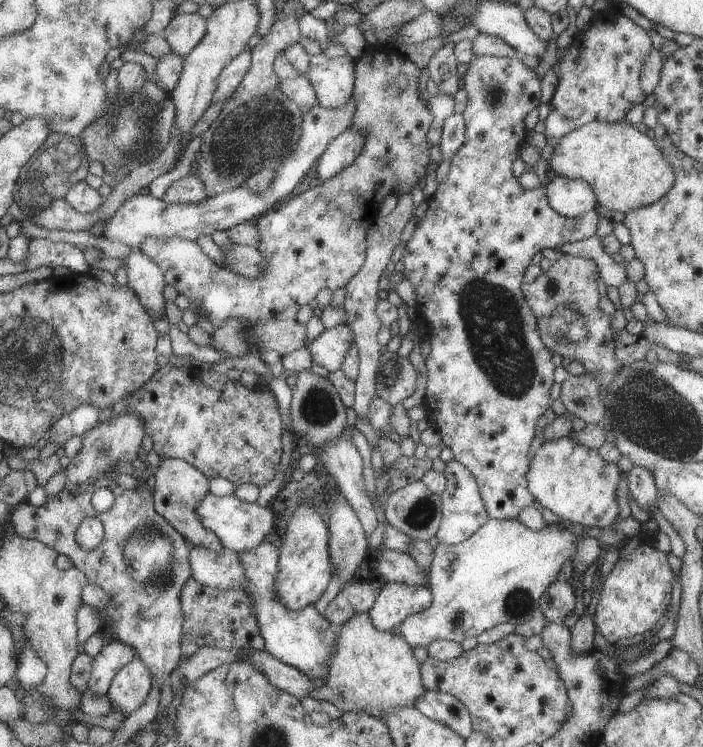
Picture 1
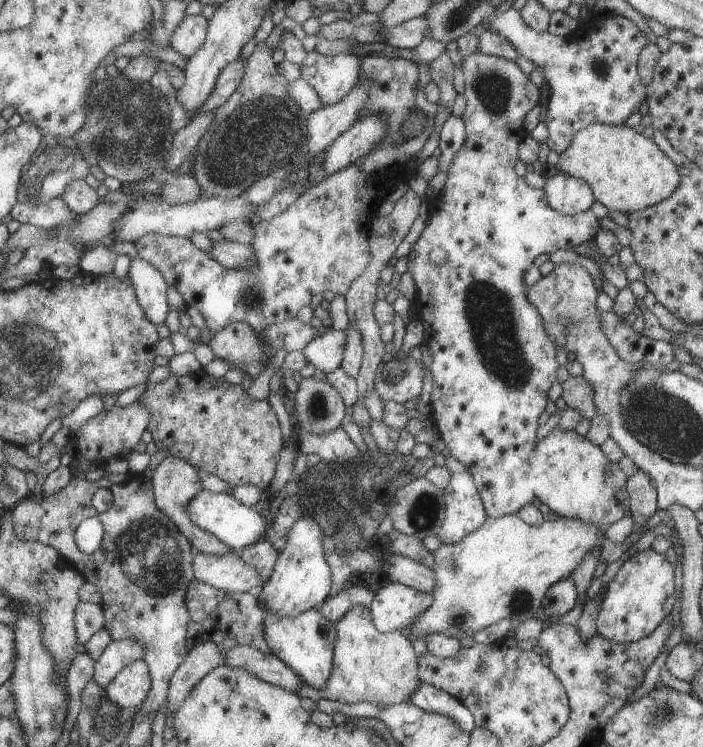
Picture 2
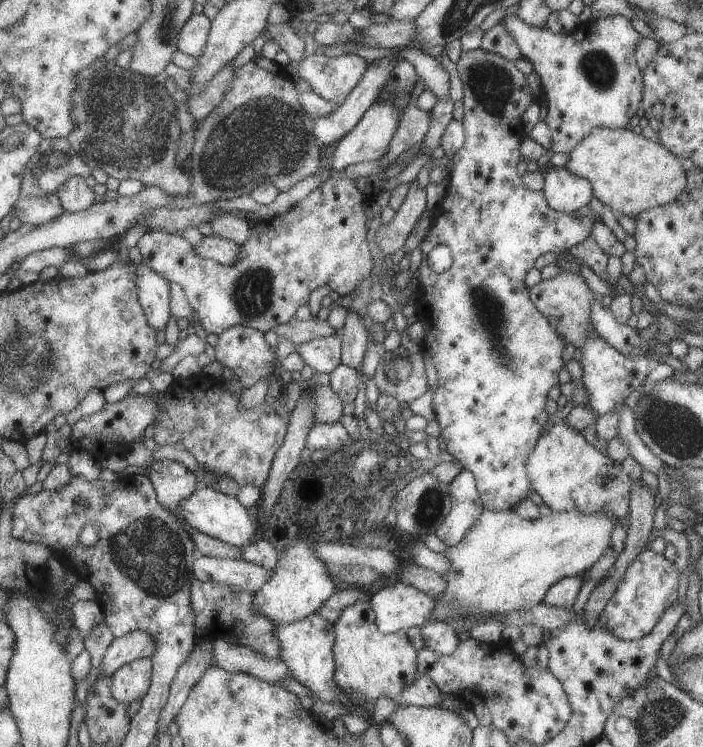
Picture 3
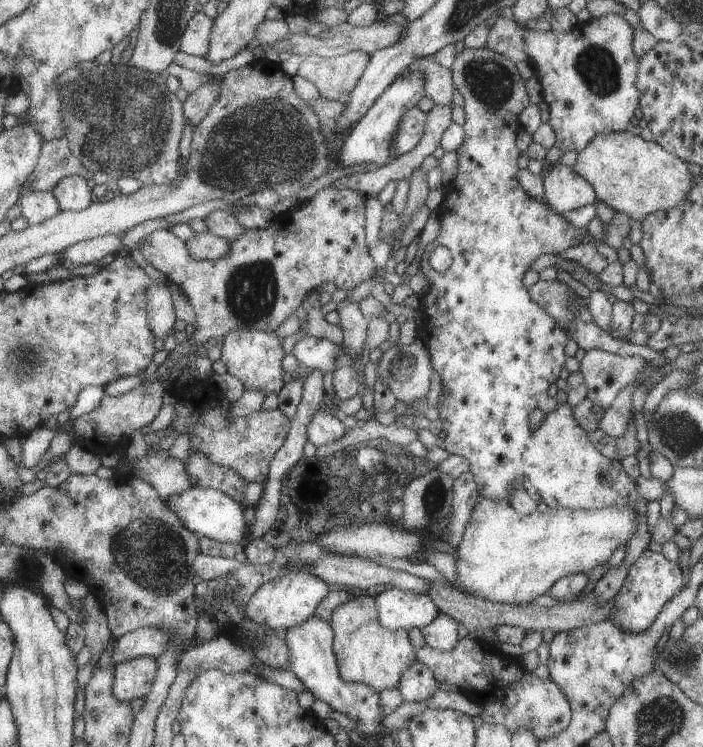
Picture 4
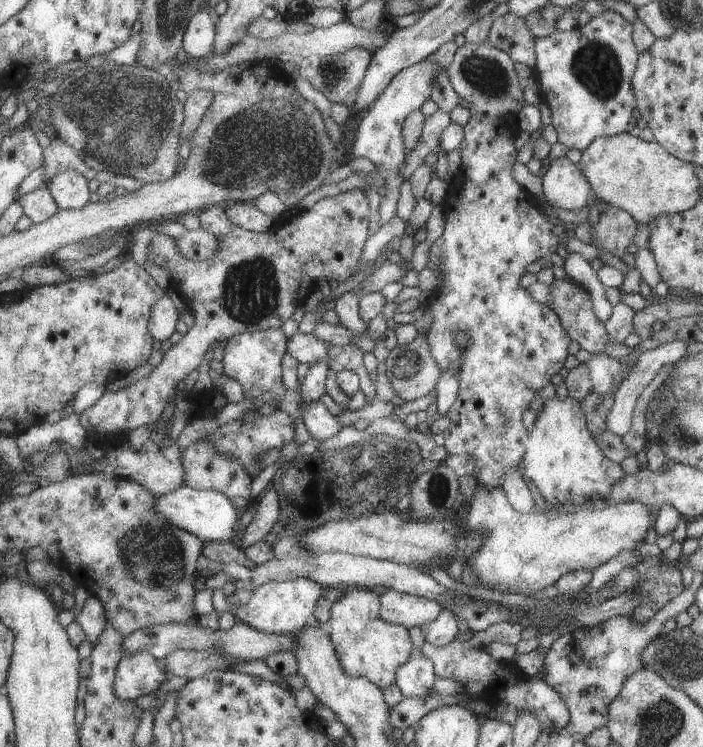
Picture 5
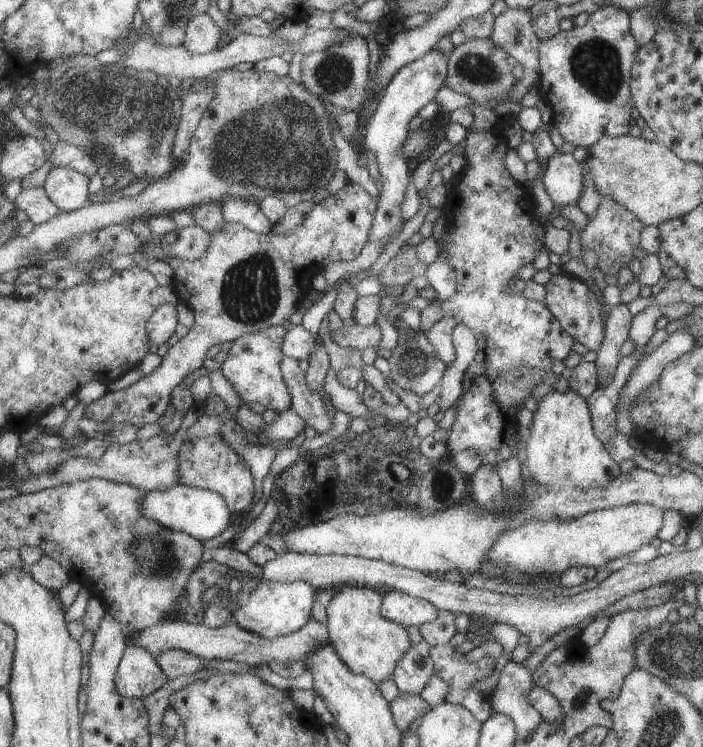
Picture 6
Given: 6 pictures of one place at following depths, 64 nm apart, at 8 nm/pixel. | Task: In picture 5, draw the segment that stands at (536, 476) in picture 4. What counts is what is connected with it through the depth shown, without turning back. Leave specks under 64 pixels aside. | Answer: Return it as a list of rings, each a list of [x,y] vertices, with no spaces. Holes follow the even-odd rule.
[[[568,395],[565,398],[553,396],[545,399],[541,411],[533,422],[531,434],[527,437],[526,451],[523,453],[521,466],[523,466],[527,478],[530,478],[533,482],[543,500],[551,506],[563,501],[580,503],[591,497],[602,499],[604,494],[625,475],[619,463],[613,464],[611,460],[607,460],[601,454],[601,450],[597,448],[595,440],[589,434],[580,402]]]

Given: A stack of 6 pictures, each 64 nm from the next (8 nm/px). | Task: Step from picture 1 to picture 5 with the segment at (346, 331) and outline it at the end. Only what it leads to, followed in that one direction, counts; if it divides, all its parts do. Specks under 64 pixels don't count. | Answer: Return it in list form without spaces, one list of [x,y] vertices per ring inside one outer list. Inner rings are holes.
[[[296,331],[286,338],[285,353],[289,353],[299,364],[310,365],[315,361],[325,361],[327,365],[329,358],[333,356],[335,351],[334,347],[320,341],[311,333]]]

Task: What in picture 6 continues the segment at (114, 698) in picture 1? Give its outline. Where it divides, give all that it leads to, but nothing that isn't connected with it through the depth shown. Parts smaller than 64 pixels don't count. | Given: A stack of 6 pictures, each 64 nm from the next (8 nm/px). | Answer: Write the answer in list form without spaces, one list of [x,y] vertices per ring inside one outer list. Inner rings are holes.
[[[127,638],[125,655],[119,660],[114,677],[119,696],[143,699],[163,687],[168,679],[153,656]]]

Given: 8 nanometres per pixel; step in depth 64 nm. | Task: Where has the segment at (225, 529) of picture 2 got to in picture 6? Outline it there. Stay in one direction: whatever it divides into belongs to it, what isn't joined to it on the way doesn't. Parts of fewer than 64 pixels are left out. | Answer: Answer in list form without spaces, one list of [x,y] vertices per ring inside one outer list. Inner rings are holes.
[[[179,484],[165,488],[165,490],[146,492],[139,512],[143,512],[145,518],[149,518],[149,520],[153,520],[169,530],[183,532],[193,536],[196,540],[205,542],[213,536],[219,536],[221,530],[225,530],[229,516],[231,516],[229,509],[230,506],[219,494]]]

